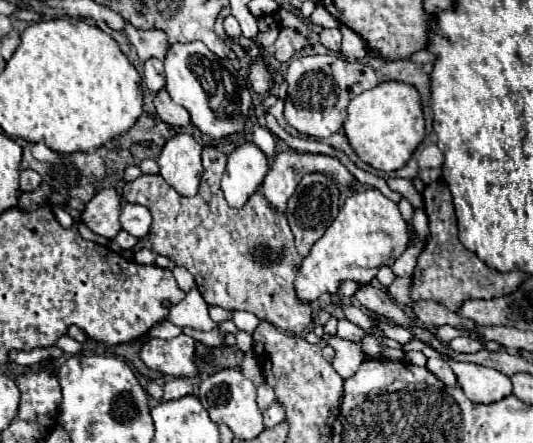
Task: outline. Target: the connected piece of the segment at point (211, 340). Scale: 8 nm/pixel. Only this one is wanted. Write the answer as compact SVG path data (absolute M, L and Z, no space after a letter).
M183 329L185 335L191 335L193 339L209 345L209 347L221 347L223 345L223 333L219 329L213 329L211 333L205 331L195 331L195 329Z

